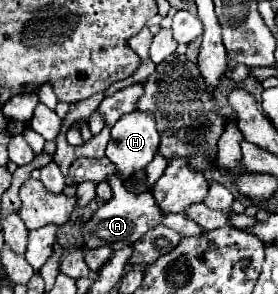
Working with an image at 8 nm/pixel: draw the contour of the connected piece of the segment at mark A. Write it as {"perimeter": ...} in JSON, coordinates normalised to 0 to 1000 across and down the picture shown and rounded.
{"perimeter":[[[403,595],[388,609],[388,629],[410,650],[396,690],[367,697],[295,779],[295,813],[324,840],[396,840],[396,847],[424,854],[424,847],[446,847],[446,840],[468,840],[475,827],[489,827],[504,806],[518,806],[561,765],[597,765],[597,772],[626,779],[633,793],[647,793],[655,806],[727,806],[741,793],[741,779],[719,772],[705,752],[691,752],[669,724],[597,724],[597,718],[583,718],[540,650],[496,656],[496,663],[468,656],[468,650],[446,643],[439,616],[417,595]]]}

